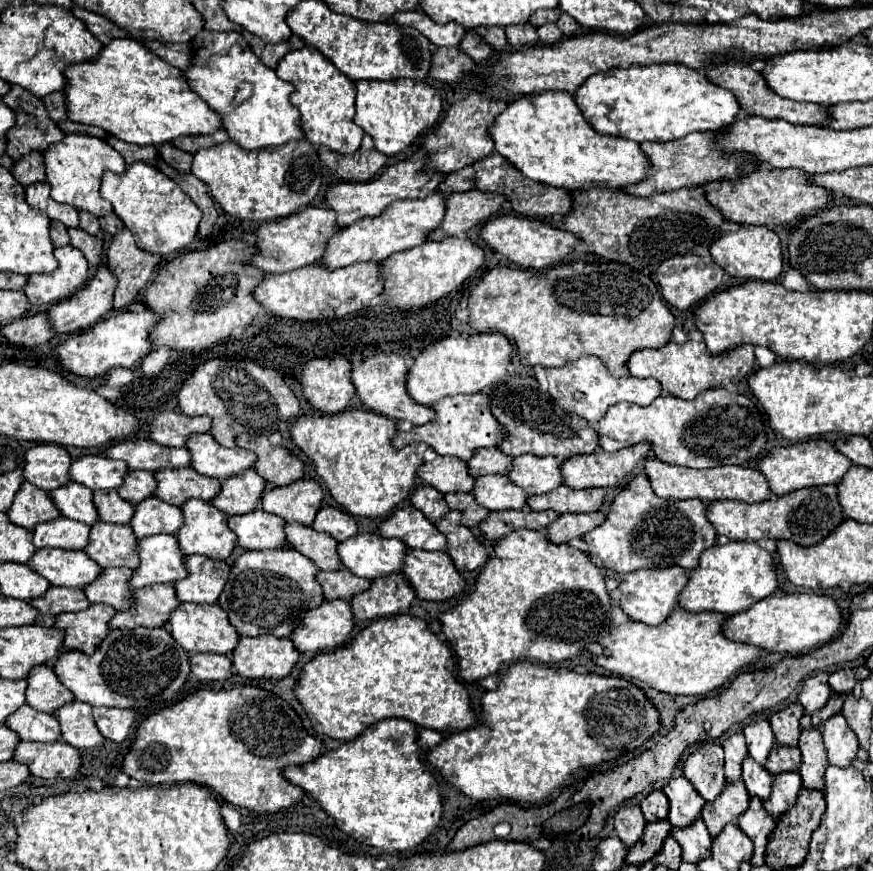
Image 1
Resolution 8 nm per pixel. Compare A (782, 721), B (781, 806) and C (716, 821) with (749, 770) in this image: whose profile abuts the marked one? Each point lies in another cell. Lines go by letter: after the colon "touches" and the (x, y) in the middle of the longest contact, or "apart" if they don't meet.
A: apart
B: touches (771, 790)
C: touches (746, 788)

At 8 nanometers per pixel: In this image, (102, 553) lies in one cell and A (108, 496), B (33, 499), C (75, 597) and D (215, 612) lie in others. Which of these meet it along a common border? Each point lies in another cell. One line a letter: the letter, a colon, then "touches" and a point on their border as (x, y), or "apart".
A: touches (113, 523)
B: apart
C: apart
D: apart

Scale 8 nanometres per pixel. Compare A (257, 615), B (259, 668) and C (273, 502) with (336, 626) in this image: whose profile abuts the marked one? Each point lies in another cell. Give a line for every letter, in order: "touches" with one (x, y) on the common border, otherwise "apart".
A: touches (303, 617)
B: touches (294, 645)
C: apart

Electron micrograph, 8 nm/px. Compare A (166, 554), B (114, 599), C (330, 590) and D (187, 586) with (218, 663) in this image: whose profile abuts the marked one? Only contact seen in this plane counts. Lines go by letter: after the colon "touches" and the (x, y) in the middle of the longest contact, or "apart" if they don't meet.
A: apart
B: apart
C: apart
D: apart

